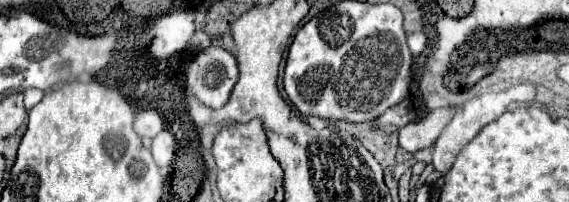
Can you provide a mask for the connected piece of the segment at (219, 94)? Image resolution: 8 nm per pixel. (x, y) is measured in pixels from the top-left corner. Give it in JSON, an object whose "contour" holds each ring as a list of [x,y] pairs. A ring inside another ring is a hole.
{"contour":[[[208,48],[202,54],[202,62],[192,62],[186,70],[186,88],[190,90],[190,94],[200,100],[204,106],[208,108],[222,108],[228,98],[230,92],[238,80],[238,64],[234,60],[234,56],[222,48]]]}

